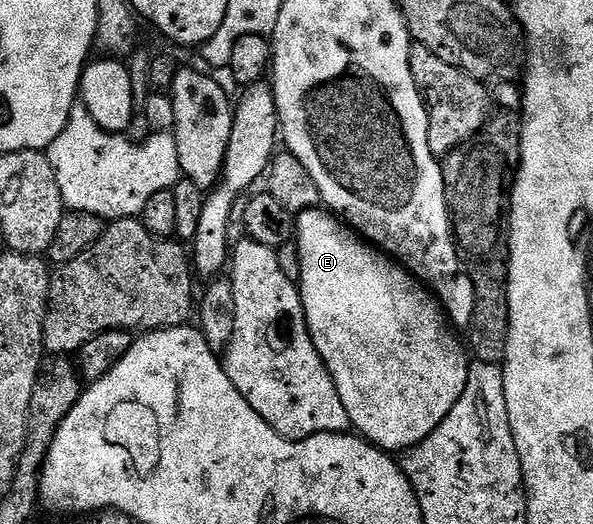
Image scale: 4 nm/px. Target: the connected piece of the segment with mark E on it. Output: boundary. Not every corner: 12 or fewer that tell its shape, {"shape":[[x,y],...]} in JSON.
{"shape":[[331,211],[294,243],[349,425],[407,453],[466,390],[440,301]]}

